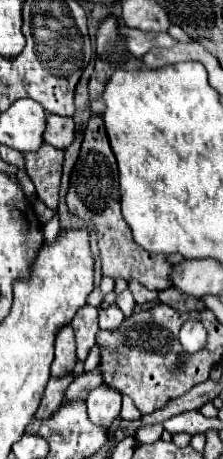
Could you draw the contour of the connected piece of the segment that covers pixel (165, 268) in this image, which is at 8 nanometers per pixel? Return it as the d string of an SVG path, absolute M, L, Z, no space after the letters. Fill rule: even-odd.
M92 115L88 121L88 127L84 131L84 141L80 149L78 163L74 167L74 173L70 177L70 189L66 195L66 203L72 211L72 215L82 217L86 221L92 221L98 233L98 247L102 253L102 273L112 275L114 279L138 279L144 287L162 291L170 287L170 263L164 259L164 255L148 253L142 247L138 247L132 239L130 227L124 221L120 213L120 189L118 189L118 171L116 171L116 157L110 149L108 135L104 129L104 121L98 115Z

